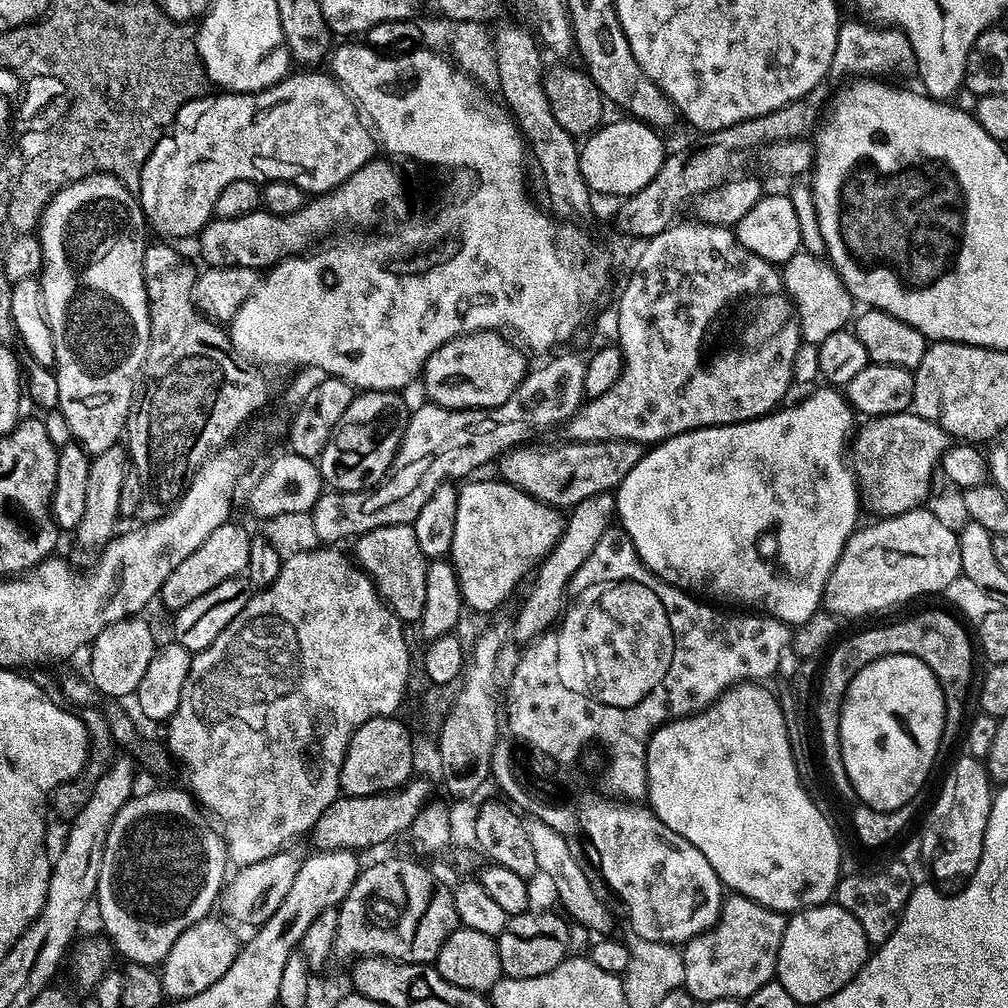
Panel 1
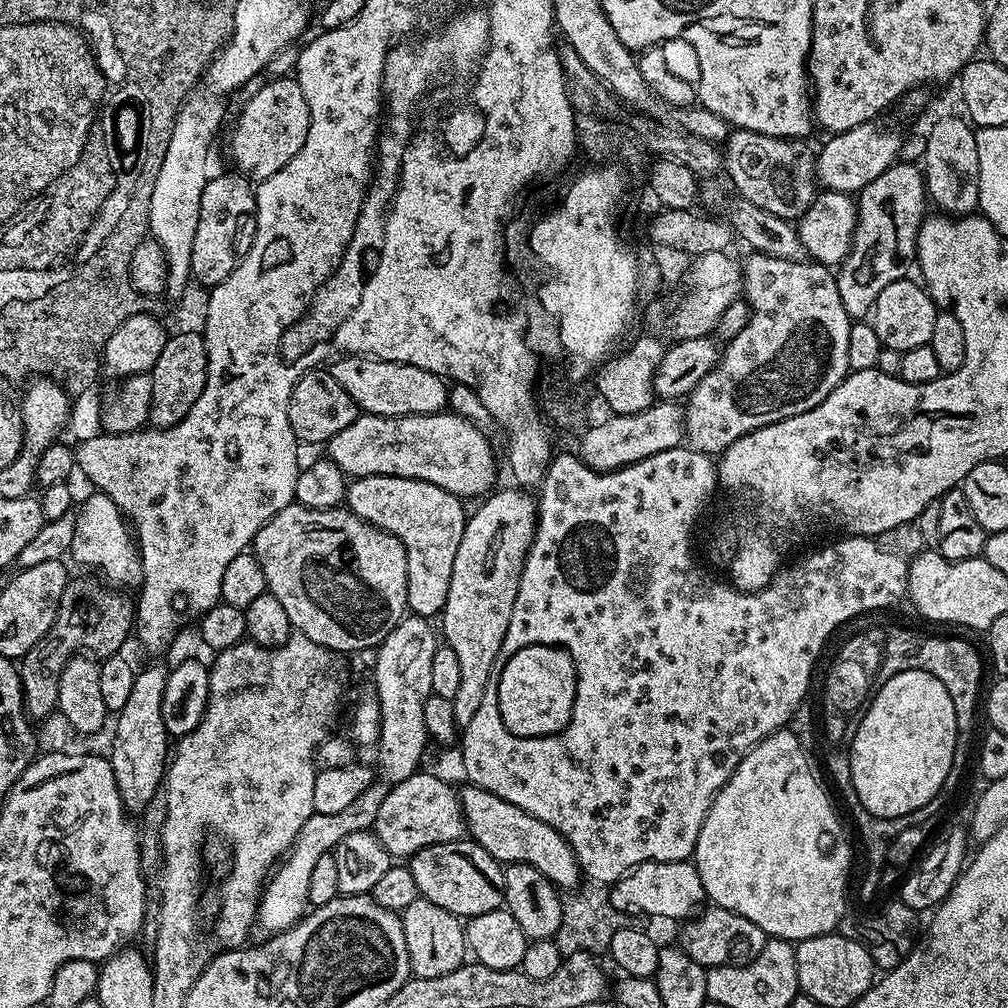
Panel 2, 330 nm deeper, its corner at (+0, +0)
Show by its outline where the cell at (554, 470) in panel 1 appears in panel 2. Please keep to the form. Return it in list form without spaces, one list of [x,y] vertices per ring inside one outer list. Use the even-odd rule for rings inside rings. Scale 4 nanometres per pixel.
[[[448,410],[431,416],[360,414],[346,430],[338,430],[338,434],[328,440],[326,456],[348,478],[397,476],[430,482],[461,498],[484,498],[497,487],[496,456],[491,442],[484,437],[484,430]]]

